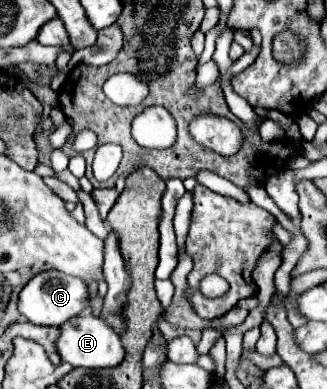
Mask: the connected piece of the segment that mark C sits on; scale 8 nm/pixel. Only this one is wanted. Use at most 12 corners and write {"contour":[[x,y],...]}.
{"contour":[[48,270],[20,292],[18,312],[62,326],[88,306],[80,278]]}

